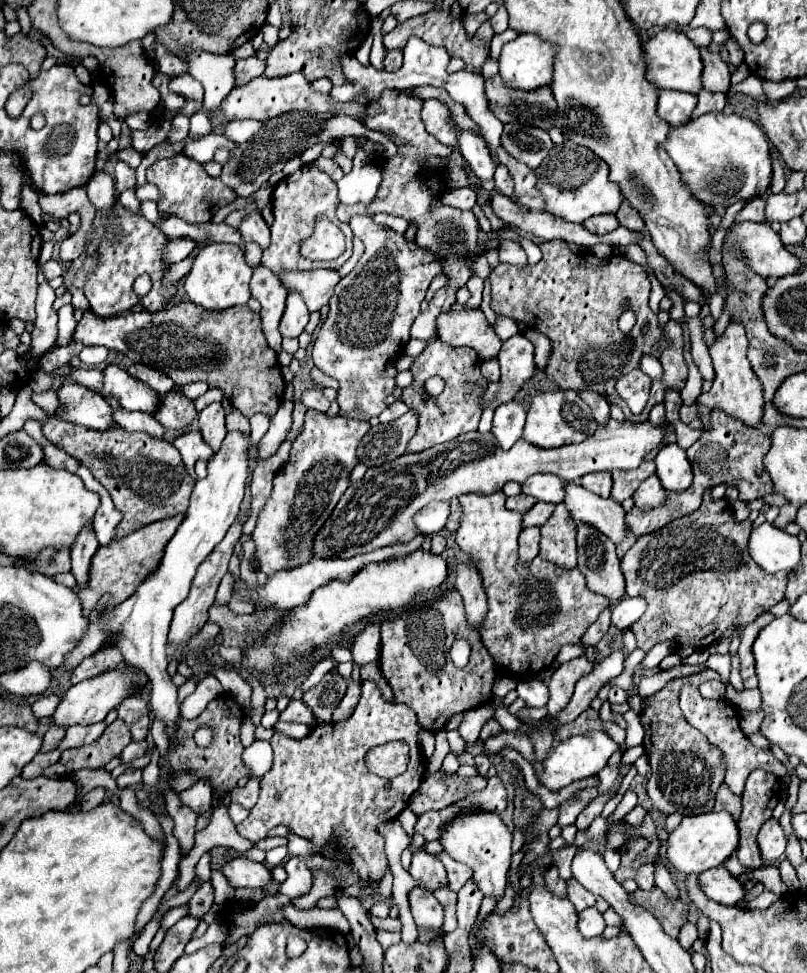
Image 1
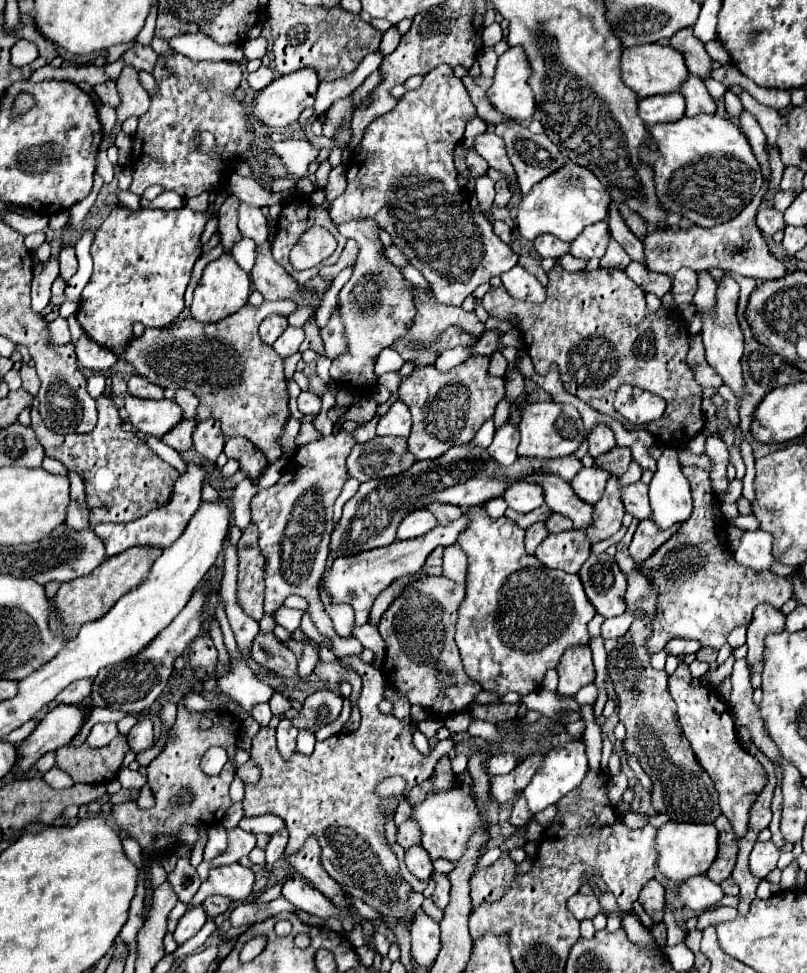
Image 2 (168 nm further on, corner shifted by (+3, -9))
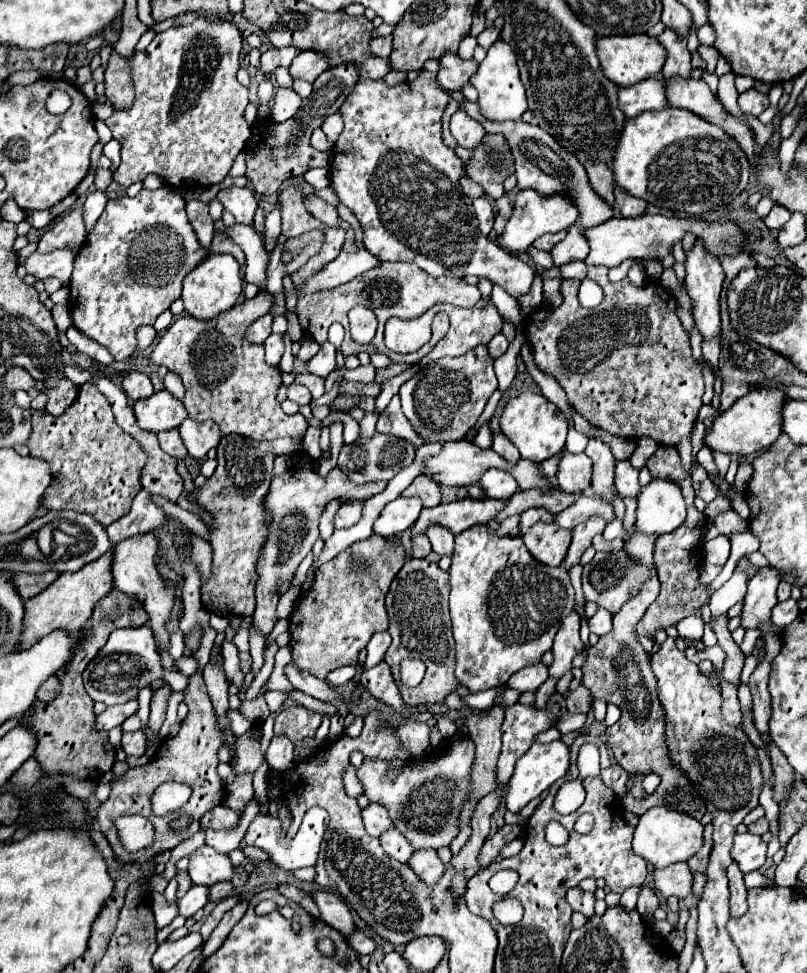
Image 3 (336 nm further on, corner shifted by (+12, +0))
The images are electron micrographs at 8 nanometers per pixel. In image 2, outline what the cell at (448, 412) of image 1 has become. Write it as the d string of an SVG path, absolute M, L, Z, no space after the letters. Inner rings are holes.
M470 357L454 369L440 373L432 365L418 367L402 381L398 399L404 401L412 413L412 433L408 437L408 449L416 459L436 459L444 455L452 445L468 443L476 431L494 415L496 403L504 397L504 379L488 375L488 357ZM436 429L436 435L428 433Z

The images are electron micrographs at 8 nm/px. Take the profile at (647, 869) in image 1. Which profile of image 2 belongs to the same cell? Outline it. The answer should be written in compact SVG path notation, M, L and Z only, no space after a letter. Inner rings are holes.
M652 879L640 893L640 905L644 907L646 915L652 919L652 923L660 923L664 917L664 887Z

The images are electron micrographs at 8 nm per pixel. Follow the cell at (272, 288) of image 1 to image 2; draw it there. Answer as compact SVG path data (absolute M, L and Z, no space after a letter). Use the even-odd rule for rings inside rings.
M272 315L272 317L266 317L260 325L260 339L266 343L266 345L272 345L280 335L282 331L288 327L288 321L280 315Z

